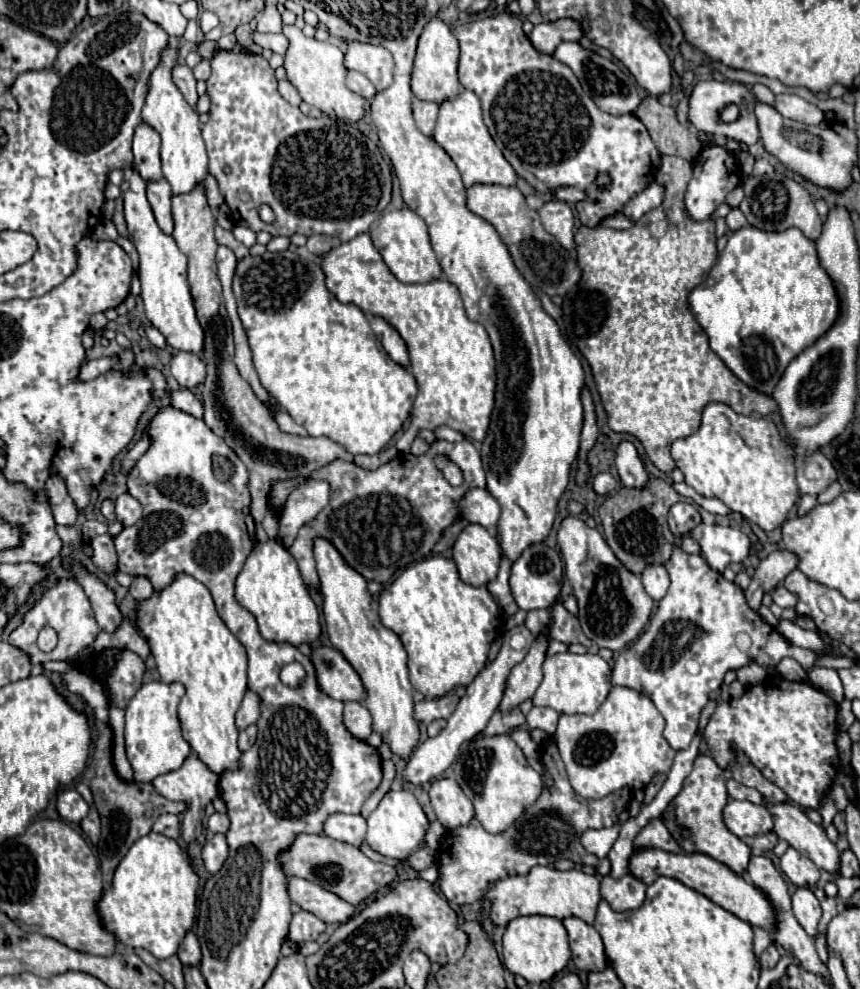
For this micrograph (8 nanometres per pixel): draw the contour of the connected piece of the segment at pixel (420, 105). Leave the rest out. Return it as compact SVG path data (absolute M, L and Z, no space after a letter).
M413 99L413 117L417 127L425 133L425 135L433 135L433 127L437 121L437 103L433 101L421 101L421 99Z

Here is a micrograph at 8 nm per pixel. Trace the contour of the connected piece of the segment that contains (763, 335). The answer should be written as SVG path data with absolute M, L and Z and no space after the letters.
M743 227L727 239L719 261L709 277L689 295L689 309L709 337L711 349L747 387L771 395L787 365L821 335L825 335L839 315L839 299L829 275L819 267L815 243L805 239L801 231L765 233L755 227Z

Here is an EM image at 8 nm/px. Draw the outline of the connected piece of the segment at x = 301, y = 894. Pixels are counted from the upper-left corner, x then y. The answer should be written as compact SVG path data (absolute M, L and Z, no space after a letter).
M289 877L287 893L293 903L319 917L323 923L345 923L355 913L353 905L345 903L331 891L325 891L317 883L309 883L307 879Z

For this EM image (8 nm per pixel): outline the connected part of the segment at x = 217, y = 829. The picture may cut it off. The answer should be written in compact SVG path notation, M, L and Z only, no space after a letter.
M213 813L207 821L207 829L213 833L227 833L229 831L229 817L223 813Z

